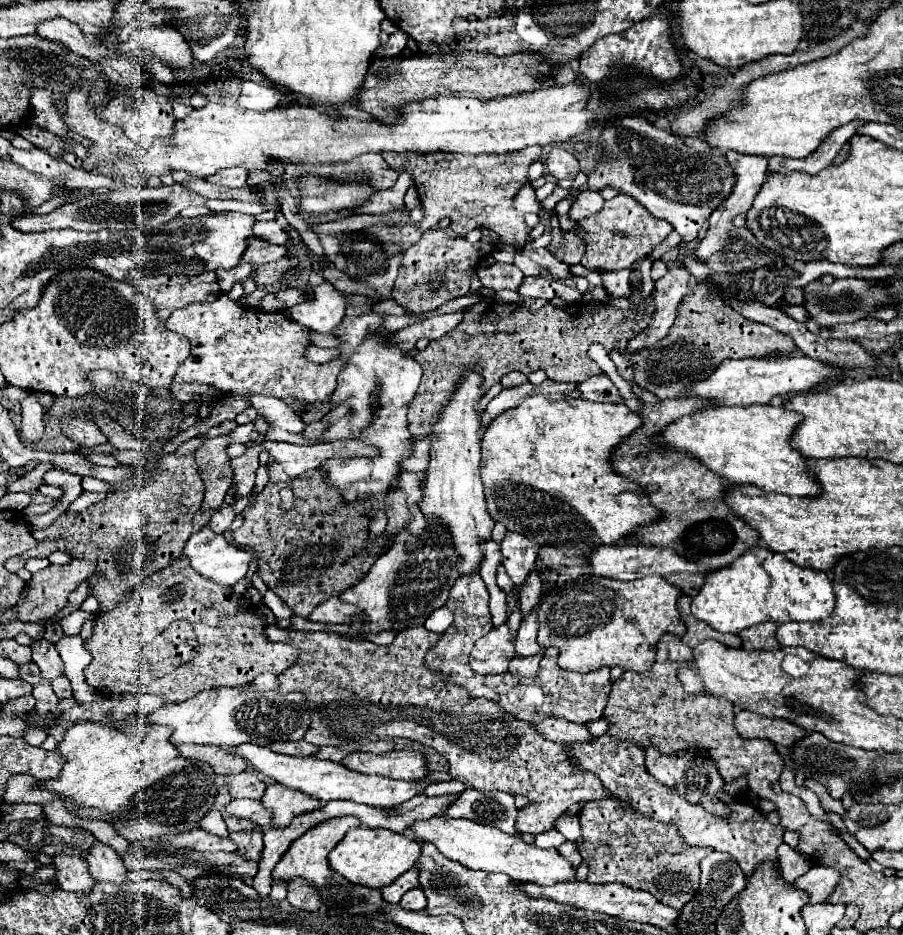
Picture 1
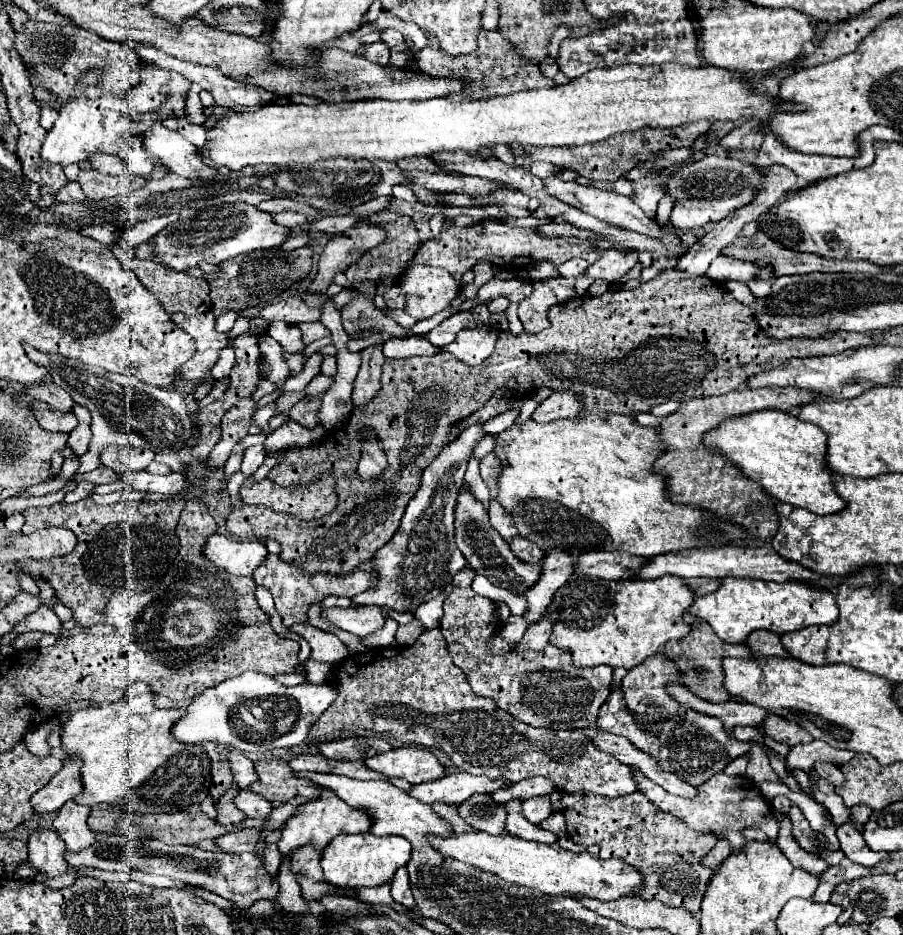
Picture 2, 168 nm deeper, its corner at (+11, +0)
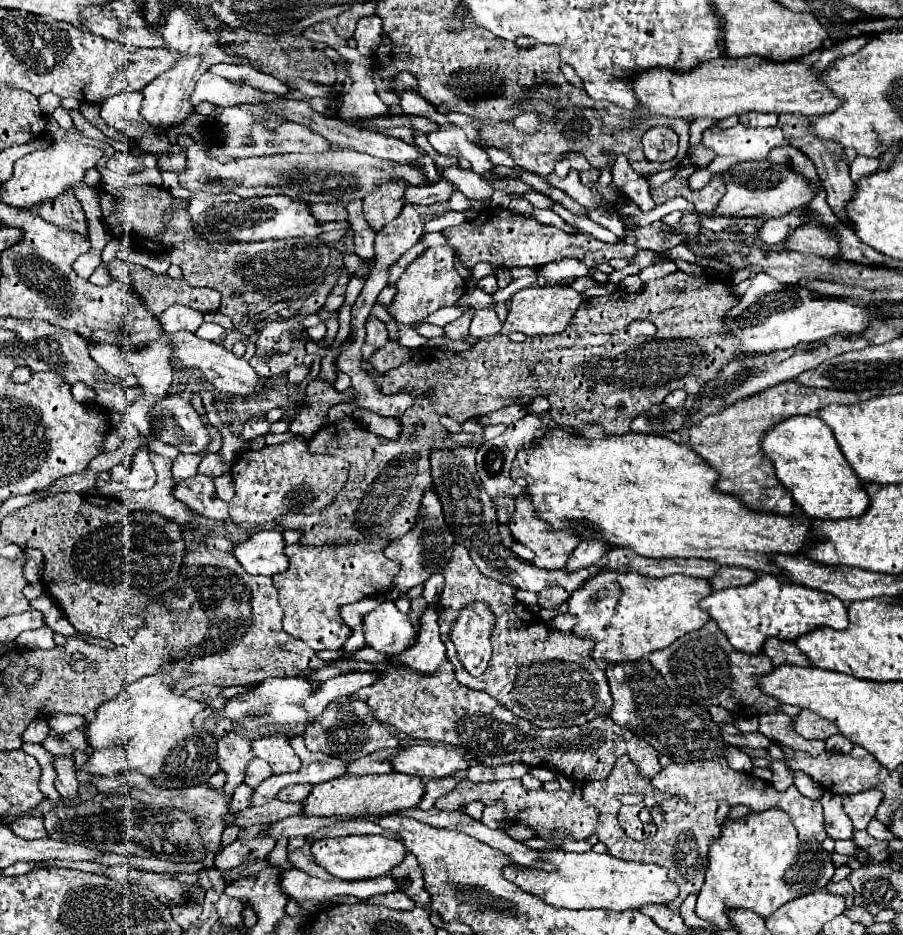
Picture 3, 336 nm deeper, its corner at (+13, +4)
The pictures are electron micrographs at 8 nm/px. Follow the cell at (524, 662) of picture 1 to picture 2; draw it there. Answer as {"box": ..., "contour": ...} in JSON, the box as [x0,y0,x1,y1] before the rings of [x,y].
{"box":[516,612,552,650],"contour":[[[544,612],[540,616],[540,622],[534,622],[532,626],[528,626],[524,638],[520,640],[520,644],[516,644],[516,650],[542,650],[548,640],[550,640],[550,634],[552,634],[552,620],[548,618],[548,612]]]}

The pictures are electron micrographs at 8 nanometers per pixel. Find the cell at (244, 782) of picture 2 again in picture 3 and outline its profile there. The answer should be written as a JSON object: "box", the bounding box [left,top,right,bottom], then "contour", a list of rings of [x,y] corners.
{"box":[244,758,272,788],"contour":[[[252,758],[248,762],[248,768],[246,768],[246,776],[244,776],[244,784],[248,784],[250,788],[258,786],[258,782],[262,782],[266,776],[272,776],[272,770],[266,762],[258,760],[258,758]]]}

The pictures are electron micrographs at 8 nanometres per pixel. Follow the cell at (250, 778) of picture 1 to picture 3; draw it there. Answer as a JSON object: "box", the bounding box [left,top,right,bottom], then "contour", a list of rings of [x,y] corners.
{"box":[278,784,312,802],"contour":[[[294,784],[294,786],[286,786],[278,792],[278,800],[284,802],[302,802],[308,794],[310,794],[312,786],[310,784]]]}

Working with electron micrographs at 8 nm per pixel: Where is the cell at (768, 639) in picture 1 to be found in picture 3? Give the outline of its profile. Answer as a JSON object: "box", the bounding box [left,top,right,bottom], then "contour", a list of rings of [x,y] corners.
{"box":[762,638,808,666],"contour":[[[768,638],[762,646],[762,652],[772,660],[774,666],[780,664],[796,664],[796,666],[808,666],[808,658],[796,648],[794,642],[790,640],[780,640],[780,638]]]}

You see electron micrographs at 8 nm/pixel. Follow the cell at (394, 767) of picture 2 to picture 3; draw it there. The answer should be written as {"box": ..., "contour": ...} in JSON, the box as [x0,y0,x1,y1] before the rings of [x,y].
{"box":[392,746,468,778],"contour":[[[408,746],[392,758],[394,772],[418,778],[444,778],[468,768],[468,762],[448,746]]]}

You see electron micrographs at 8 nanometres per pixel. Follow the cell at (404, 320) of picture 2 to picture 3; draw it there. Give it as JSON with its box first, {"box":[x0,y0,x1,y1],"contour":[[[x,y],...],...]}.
{"box":[416,322,442,338],"contour":[[[428,322],[416,324],[416,330],[418,330],[418,334],[422,334],[422,336],[426,336],[426,338],[442,336],[442,328],[440,328],[440,326],[434,326],[434,324],[428,324]]]}

